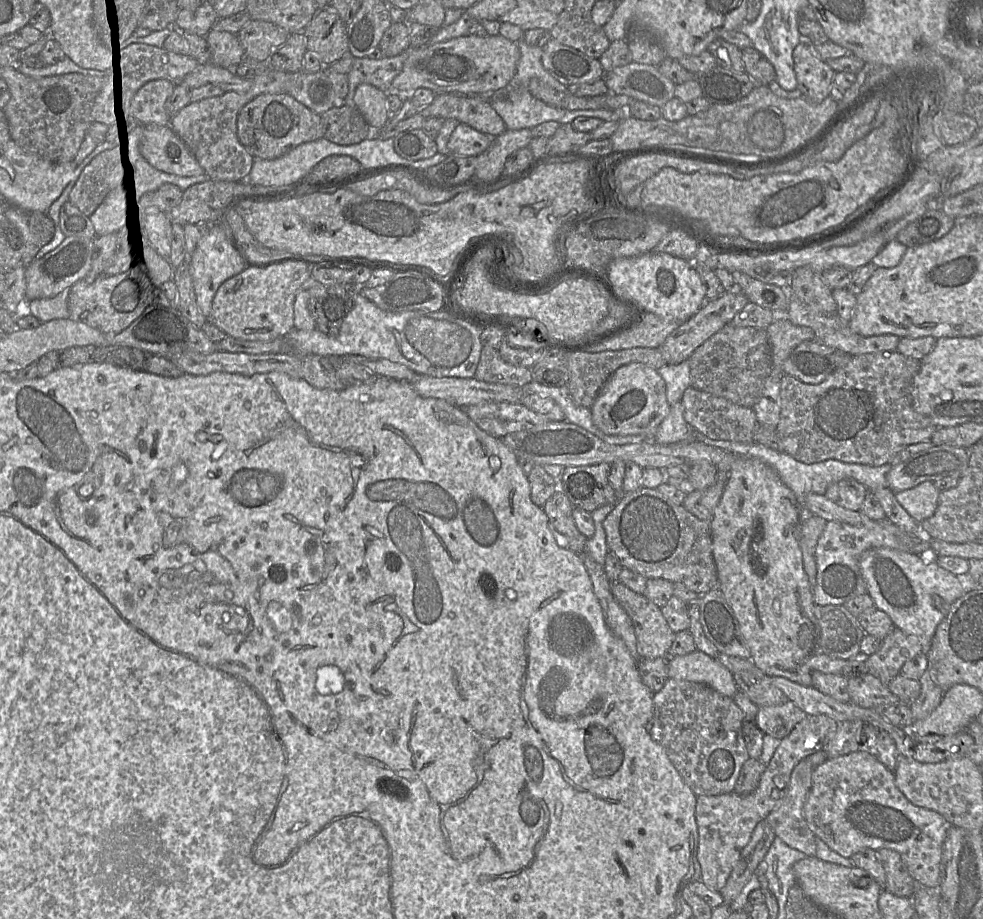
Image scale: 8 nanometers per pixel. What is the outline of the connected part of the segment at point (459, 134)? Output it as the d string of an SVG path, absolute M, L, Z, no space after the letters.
M460 122L449 138L448 149L452 155L478 156L489 148L495 137Z

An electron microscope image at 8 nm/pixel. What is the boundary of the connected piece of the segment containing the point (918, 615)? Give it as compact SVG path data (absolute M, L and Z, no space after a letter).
M886 547L872 548L860 556L859 565L875 606L885 612L897 628L926 642L931 641L951 605L967 593L962 577L942 568L926 553L917 555Z

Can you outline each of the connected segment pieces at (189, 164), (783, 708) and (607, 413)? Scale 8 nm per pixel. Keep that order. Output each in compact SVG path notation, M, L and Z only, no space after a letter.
M168 125L144 126L144 147L138 152L154 168L183 177L205 173L188 146Z
M788 700L778 706L759 707L754 723L764 735L778 739L788 736L806 716L803 710Z
M633 362L619 367L605 382L590 408L593 423L607 435L641 434L653 440L671 405L666 396L666 384L658 370Z

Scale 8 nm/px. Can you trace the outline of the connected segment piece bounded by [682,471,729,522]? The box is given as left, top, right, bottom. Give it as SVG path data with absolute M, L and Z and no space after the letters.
M718 471L714 485L704 490L695 489L687 494L683 506L697 518L711 522L714 510L719 503L724 491L729 472Z

